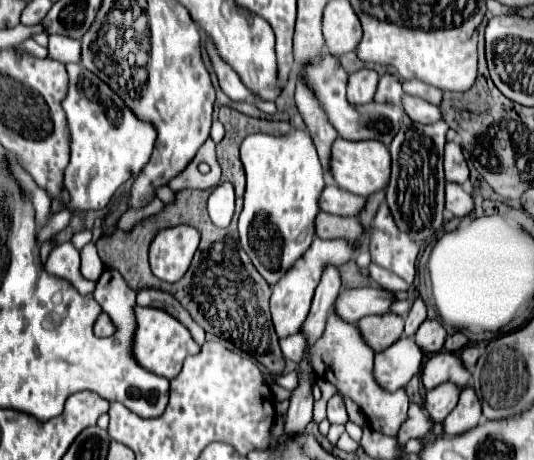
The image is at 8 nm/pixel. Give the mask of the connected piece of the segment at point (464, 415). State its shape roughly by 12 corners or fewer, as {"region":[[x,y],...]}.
{"region":[[470,386],[446,416],[446,436],[458,436],[482,420],[478,396]]}

